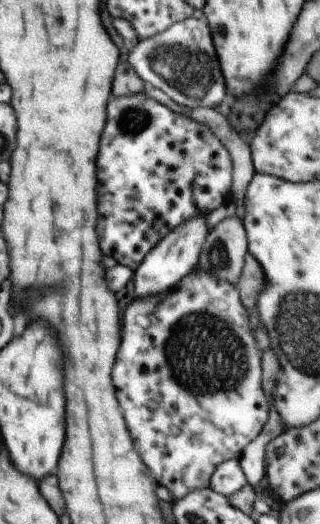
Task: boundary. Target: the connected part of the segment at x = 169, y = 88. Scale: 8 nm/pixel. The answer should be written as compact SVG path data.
M193 17L177 22L164 32L131 46L128 62L148 86L157 87L175 103L195 108L216 108L228 94L226 81L209 26Z

